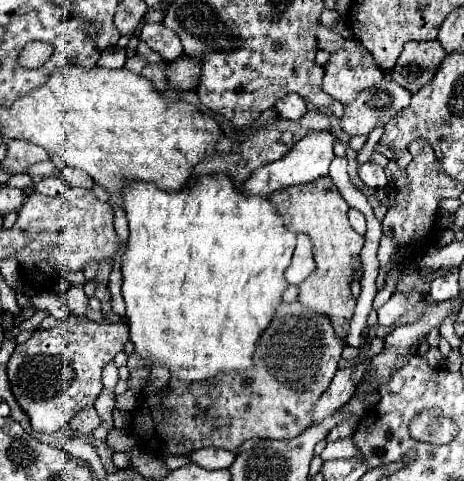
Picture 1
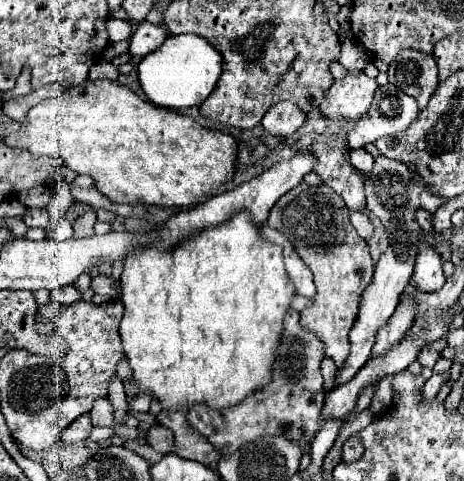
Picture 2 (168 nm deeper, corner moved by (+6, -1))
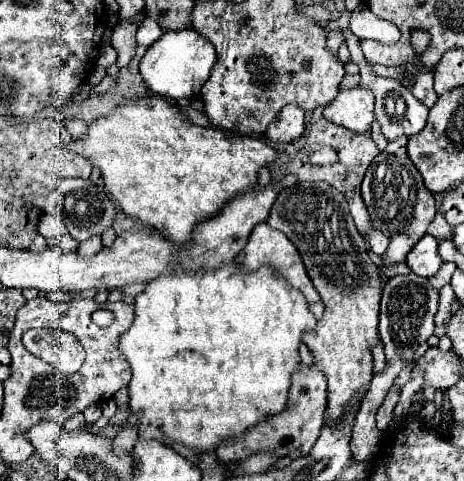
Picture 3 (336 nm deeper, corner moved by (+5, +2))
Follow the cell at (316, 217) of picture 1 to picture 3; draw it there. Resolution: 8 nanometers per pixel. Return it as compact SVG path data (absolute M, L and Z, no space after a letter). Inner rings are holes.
M299 182L297 186L285 188L277 196L277 200L271 208L271 214L267 218L267 224L275 230L281 230L295 244L295 248L299 250L299 254L305 262L307 274L325 304L323 318L315 326L315 336L311 336L311 332L307 332L307 334L303 334L303 342L309 346L309 350L315 356L315 368L319 368L327 376L329 398L327 398L325 424L331 424L343 414L343 410L347 410L349 400L355 394L367 392L369 382L373 378L371 346L375 346L379 342L377 324L379 324L379 302L381 302L381 292L383 292L383 284L379 278L381 270L369 258L365 240L355 230L355 224L351 222L351 214L347 210L347 200L343 198L343 194L339 194L339 190L335 190L335 196L333 196L333 188L325 182Z

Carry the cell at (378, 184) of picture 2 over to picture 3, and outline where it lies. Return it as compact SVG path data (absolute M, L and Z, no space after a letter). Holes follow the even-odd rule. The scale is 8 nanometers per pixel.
M399 148L397 152L381 152L375 156L371 166L365 172L365 180L361 184L363 200L367 204L367 210L371 214L371 222L377 230L387 234L389 248L383 254L383 266L381 266L381 278L383 282L389 282L385 276L385 270L389 270L395 264L405 262L407 254L413 250L415 242L427 234L427 226L435 218L435 198L431 192L427 192L423 178L415 164L409 160L405 148Z

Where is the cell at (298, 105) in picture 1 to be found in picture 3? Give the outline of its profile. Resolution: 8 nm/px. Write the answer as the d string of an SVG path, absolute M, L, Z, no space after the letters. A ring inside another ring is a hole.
M287 104L271 122L271 126L265 130L265 136L275 142L291 142L293 138L299 138L303 132L305 132L305 112L295 104Z

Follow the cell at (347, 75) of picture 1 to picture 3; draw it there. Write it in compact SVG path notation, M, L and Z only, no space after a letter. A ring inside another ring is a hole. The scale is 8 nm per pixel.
M355 86L351 90L341 90L333 102L323 110L323 116L343 128L367 134L373 116L373 94L365 86Z

